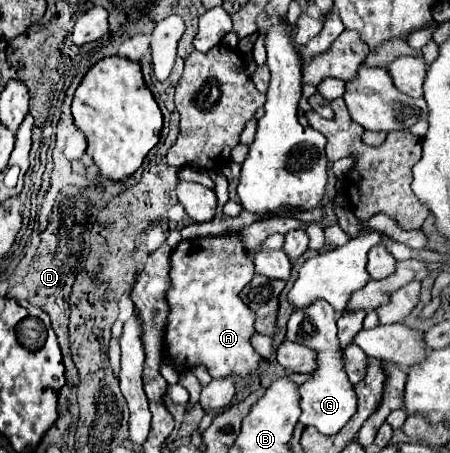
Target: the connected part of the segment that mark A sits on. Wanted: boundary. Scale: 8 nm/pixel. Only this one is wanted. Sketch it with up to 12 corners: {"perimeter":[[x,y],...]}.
{"perimeter":[[241,233],[171,253],[163,357],[251,377],[253,279]]}

